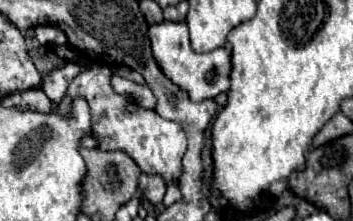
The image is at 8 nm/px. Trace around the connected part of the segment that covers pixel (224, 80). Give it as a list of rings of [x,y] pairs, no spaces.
[[[163,20],[159,24],[149,26],[149,38],[151,38],[151,48],[157,64],[177,84],[179,88],[185,88],[191,96],[193,102],[201,102],[207,98],[215,98],[221,92],[229,92],[231,86],[231,50],[229,48],[219,48],[211,52],[195,52],[189,44],[189,28],[185,22],[171,22]]]

